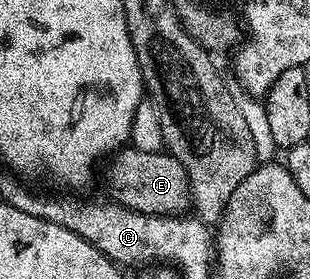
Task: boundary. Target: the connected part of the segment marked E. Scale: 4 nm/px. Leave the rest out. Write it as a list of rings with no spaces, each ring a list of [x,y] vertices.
[[[126,146],[120,149],[108,164],[105,188],[109,191],[110,201],[125,208],[134,208],[136,212],[148,216],[180,216],[190,211],[191,197],[187,170],[183,170],[180,162],[168,152],[164,150],[136,152],[133,146]]]

